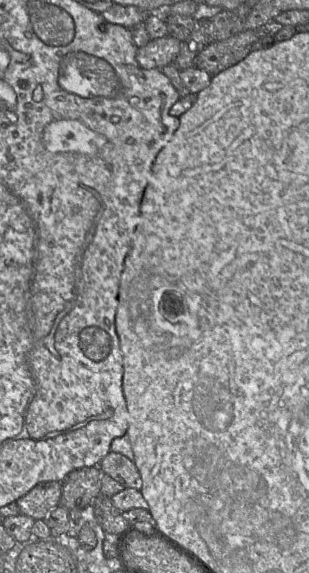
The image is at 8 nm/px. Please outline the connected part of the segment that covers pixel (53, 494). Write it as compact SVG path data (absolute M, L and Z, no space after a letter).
M47 481L38 483L16 503L21 514L33 519L44 519L58 505L62 496L62 482Z

